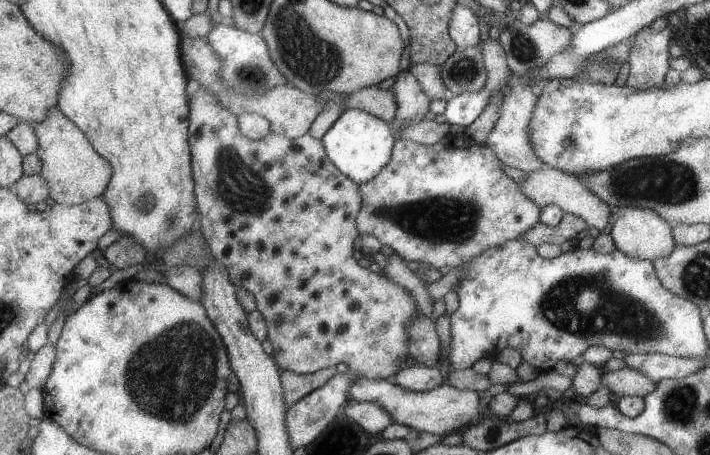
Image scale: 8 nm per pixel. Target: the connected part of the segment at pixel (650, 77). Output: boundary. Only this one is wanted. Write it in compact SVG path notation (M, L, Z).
M650 25L643 27L628 40L631 44L627 86L634 90L663 87L666 72L670 68L669 59L671 28L654 32Z

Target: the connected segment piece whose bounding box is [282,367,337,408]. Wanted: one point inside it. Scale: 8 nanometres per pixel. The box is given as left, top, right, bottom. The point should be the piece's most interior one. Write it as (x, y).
(296, 386)

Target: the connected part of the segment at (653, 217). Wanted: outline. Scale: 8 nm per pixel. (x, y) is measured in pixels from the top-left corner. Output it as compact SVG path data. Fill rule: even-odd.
M634 206L623 208L615 217L611 236L616 248L622 254L627 254L630 258L640 258L640 260L653 261L654 259L668 258L674 252L676 245L673 224L652 210L634 208Z

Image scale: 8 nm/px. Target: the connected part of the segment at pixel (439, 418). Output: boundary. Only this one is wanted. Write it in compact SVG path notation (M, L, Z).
M364 377L355 382L350 392L350 399L358 402L373 402L384 408L390 415L390 420L399 425L415 428L417 431L430 432L438 436L457 433L468 424L478 422L488 415L488 409L480 406L477 391L460 390L450 385L438 386L434 390L412 391L404 390L392 380L372 380Z

